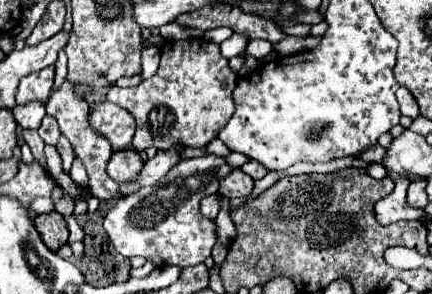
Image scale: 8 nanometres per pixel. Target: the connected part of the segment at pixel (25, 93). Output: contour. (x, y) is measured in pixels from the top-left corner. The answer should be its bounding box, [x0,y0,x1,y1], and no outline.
[16,66,54,104]

